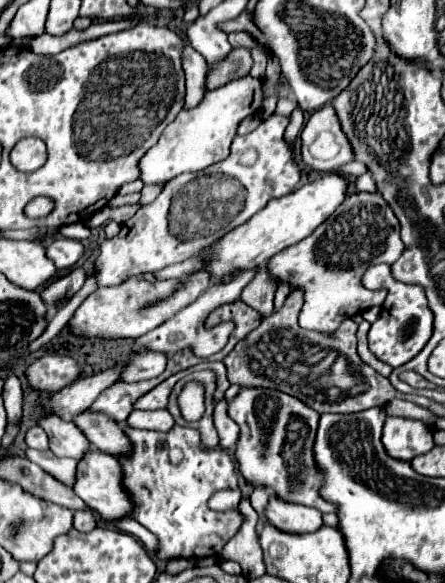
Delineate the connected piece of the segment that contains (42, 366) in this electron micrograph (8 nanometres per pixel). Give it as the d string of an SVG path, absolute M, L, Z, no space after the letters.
M56 355L40 357L26 371L28 385L44 391L60 391L62 387L70 385L78 377L78 373L80 367L72 357L56 357Z

